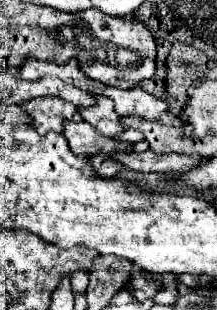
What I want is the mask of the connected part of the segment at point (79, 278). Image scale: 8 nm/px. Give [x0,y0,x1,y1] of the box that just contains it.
[72,270,88,294]

